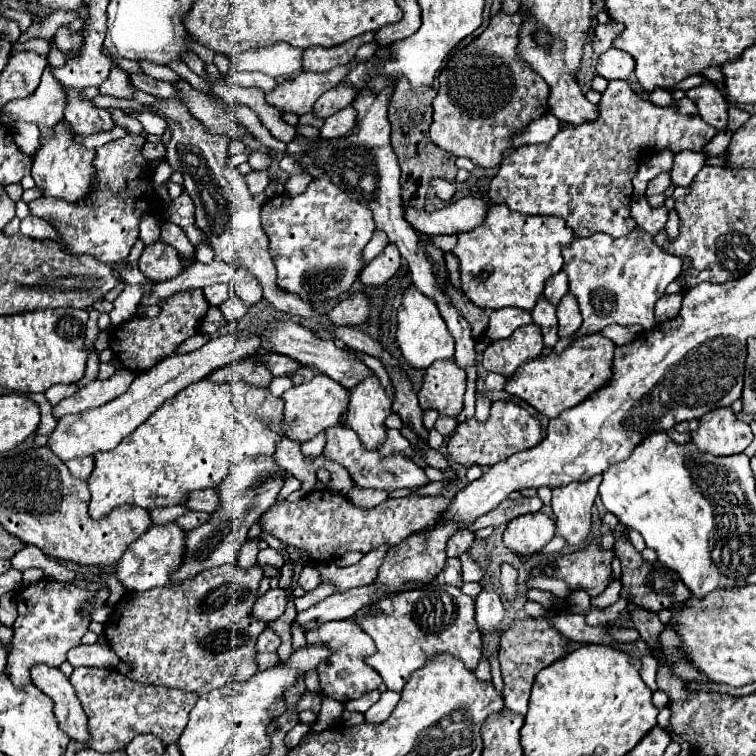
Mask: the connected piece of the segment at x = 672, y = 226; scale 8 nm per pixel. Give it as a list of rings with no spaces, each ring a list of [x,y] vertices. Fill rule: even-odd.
[[[675,210],[669,212],[669,222],[665,226],[665,232],[667,232],[667,238],[669,240],[675,240],[675,236],[679,234],[679,218],[677,218],[677,212]]]

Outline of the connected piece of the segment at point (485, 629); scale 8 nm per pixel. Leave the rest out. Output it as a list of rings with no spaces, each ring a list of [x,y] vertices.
[[[483,590],[477,598],[475,598],[475,622],[479,624],[479,632],[481,634],[491,634],[503,632],[503,616],[505,616],[505,608],[501,604],[501,598],[497,592],[493,590]]]

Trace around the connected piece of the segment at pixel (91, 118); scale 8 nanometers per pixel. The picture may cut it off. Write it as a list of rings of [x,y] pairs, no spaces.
[[[69,90],[67,92],[67,106],[65,106],[65,122],[75,134],[95,134],[103,130],[111,130],[115,126],[111,114],[103,108],[95,108],[91,102],[81,98],[81,92]]]

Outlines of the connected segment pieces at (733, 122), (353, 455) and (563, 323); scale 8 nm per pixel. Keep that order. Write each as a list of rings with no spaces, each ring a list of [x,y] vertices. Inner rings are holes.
[[[735,106],[729,108],[729,130],[731,132],[739,130],[747,120],[749,120],[749,112],[745,112],[741,108],[735,108]]]
[[[333,426],[333,428],[327,428],[325,430],[325,436],[327,436],[327,444],[325,444],[325,450],[323,454],[327,458],[331,458],[333,462],[339,462],[341,466],[347,468],[347,472],[351,474],[353,482],[359,486],[359,488],[379,488],[379,490],[397,490],[397,488],[419,488],[419,486],[425,486],[429,482],[429,478],[425,476],[423,468],[417,466],[413,460],[405,458],[403,454],[399,456],[389,456],[389,458],[381,458],[379,452],[369,452],[363,448],[363,444],[359,442],[357,434],[347,428],[347,426]]]
[[[565,294],[557,306],[559,318],[559,338],[573,338],[581,328],[581,312],[575,302],[575,296]]]

